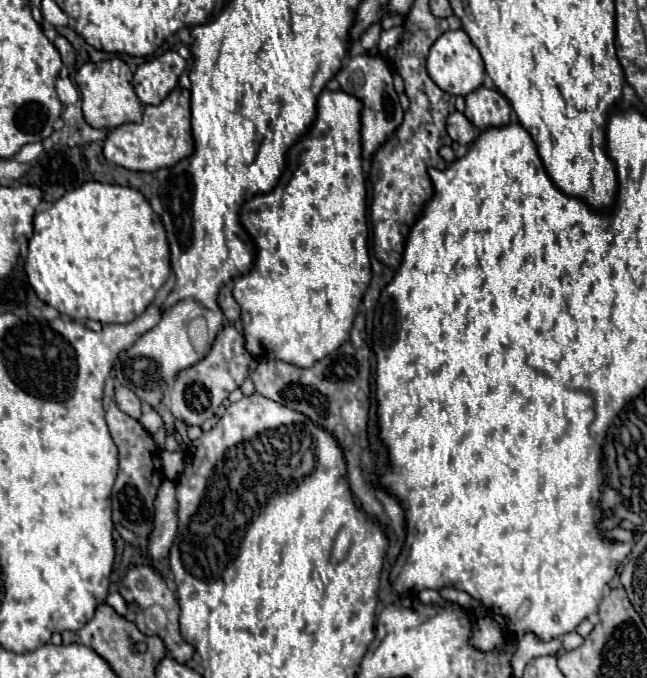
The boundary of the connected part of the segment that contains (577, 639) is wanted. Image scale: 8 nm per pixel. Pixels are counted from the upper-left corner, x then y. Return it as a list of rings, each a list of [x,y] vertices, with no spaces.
[[[571,631],[571,633],[563,635],[561,641],[563,641],[563,647],[565,647],[567,651],[569,651],[569,649],[577,649],[577,647],[581,647],[581,645],[585,643],[585,639],[583,639],[577,631]]]

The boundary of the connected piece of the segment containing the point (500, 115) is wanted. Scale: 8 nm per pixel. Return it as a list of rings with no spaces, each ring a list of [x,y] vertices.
[[[481,87],[465,97],[467,109],[465,117],[473,123],[477,131],[487,131],[491,127],[505,127],[511,121],[511,107],[503,95],[495,89]]]

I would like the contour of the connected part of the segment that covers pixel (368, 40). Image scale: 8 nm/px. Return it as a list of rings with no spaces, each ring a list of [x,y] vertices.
[[[377,23],[377,25],[371,25],[371,27],[361,35],[361,45],[363,45],[363,49],[367,49],[367,51],[371,51],[371,53],[375,53],[375,51],[377,51],[379,33],[381,33],[379,23]]]

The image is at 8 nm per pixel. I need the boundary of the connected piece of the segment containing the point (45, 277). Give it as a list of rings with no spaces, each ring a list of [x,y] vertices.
[[[89,181],[65,193],[51,209],[35,215],[35,233],[29,239],[25,271],[37,297],[61,315],[67,313],[71,319],[91,319],[103,325],[113,321],[131,323],[149,307],[171,271],[165,227],[137,189]]]

